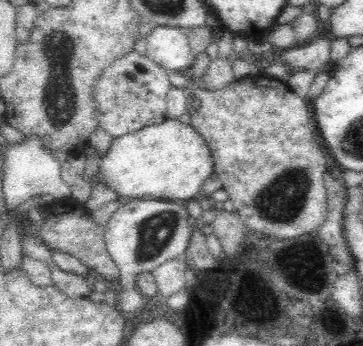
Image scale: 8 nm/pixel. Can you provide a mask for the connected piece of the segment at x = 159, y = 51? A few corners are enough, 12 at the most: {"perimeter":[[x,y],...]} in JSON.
{"perimeter":[[152,28],[146,57],[169,71],[194,62],[189,30]]}

